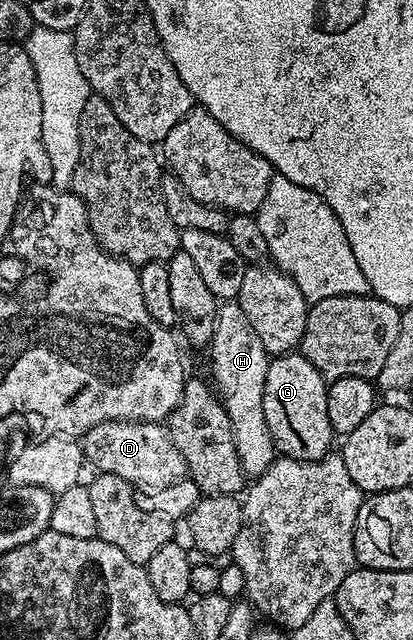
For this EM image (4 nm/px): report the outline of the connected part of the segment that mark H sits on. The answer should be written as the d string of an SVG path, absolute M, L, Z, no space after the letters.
M220 303L213 326L213 338L209 345L210 352L211 376L215 379L213 384L231 423L233 446L237 446L237 458L248 477L259 477L277 457L263 409L269 354L265 346L261 346L261 338L253 334L239 303Z

